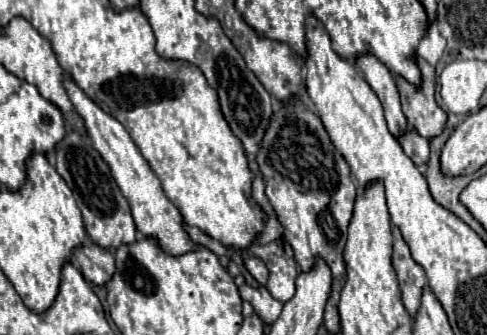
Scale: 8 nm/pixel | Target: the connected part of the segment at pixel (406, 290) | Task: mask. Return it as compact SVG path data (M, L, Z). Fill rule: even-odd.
M392 227L394 235L394 255L392 255L392 265L396 269L400 289L402 289L402 303L408 309L408 313L414 317L418 307L420 307L420 295L426 285L426 273L418 263L414 263L410 255L410 247L402 239L398 227Z

